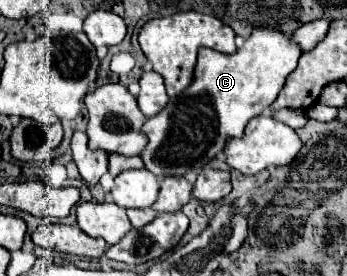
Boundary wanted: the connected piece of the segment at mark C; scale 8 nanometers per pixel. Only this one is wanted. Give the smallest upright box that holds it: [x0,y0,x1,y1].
[141,28,301,176]

